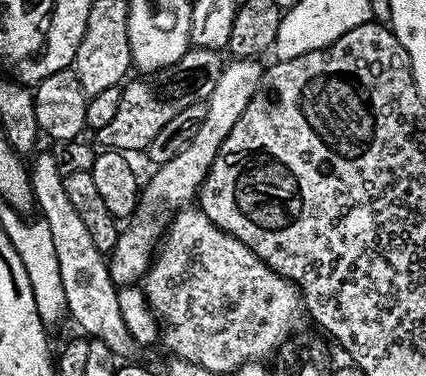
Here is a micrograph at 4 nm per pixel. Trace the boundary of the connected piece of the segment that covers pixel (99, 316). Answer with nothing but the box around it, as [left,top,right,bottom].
[29,151,140,357]

